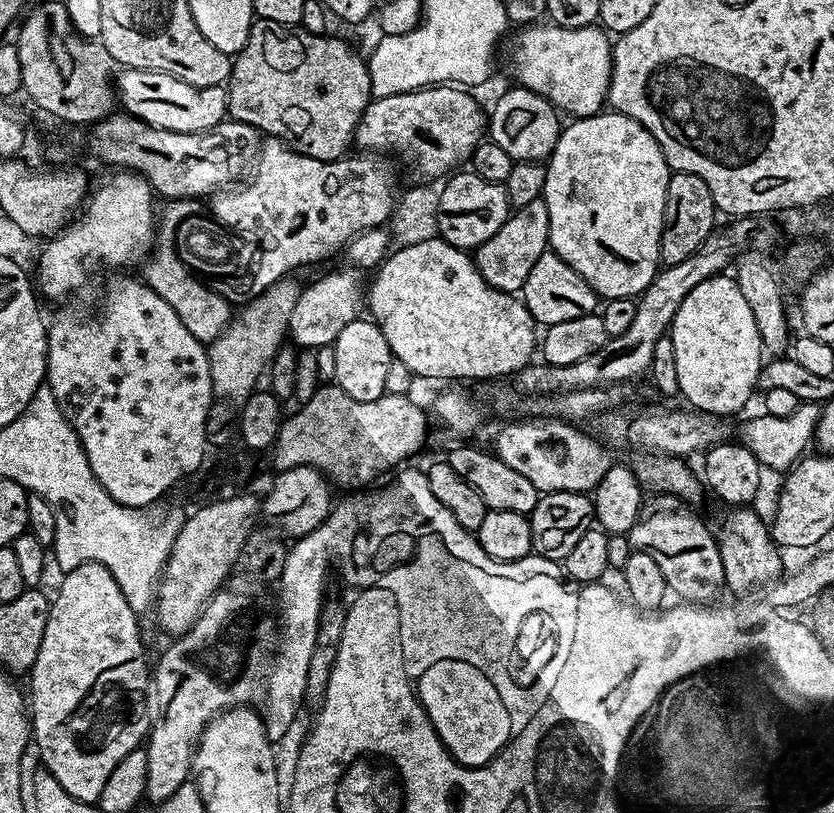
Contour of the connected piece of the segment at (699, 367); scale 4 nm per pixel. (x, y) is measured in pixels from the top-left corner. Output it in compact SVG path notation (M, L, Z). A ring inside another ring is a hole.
M721 274L712 276L706 282L698 282L698 286L694 286L694 290L690 290L690 294L686 294L686 298L682 302L682 306L678 306L678 314L672 320L670 329L670 339L674 346L674 363L678 366L678 386L680 387L679 395L689 400L691 407L698 412L713 412L716 416L725 418L731 417L731 412L736 412L748 399L752 396L752 391L757 391L758 381L760 379L760 370L762 367L762 349L760 346L760 335L758 334L758 326L754 326L754 314L750 311L750 305L746 303L746 298L742 298L742 290L738 290L735 279L731 275Z

